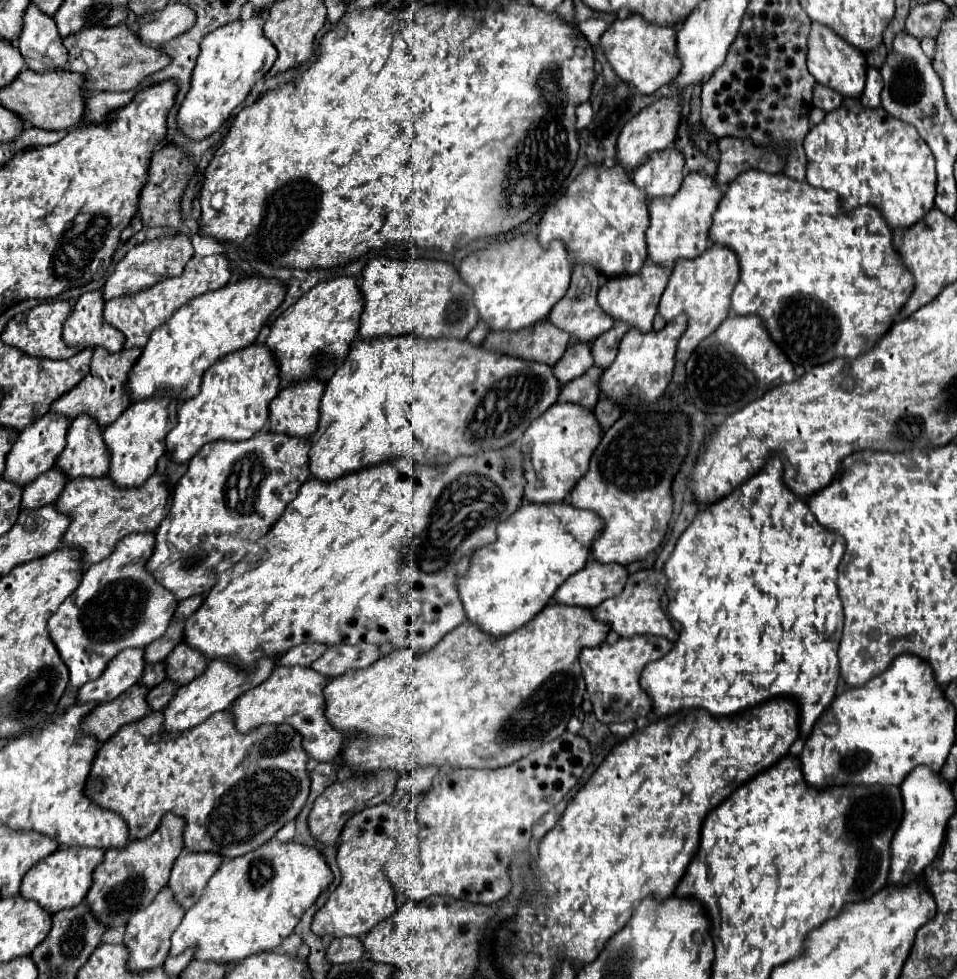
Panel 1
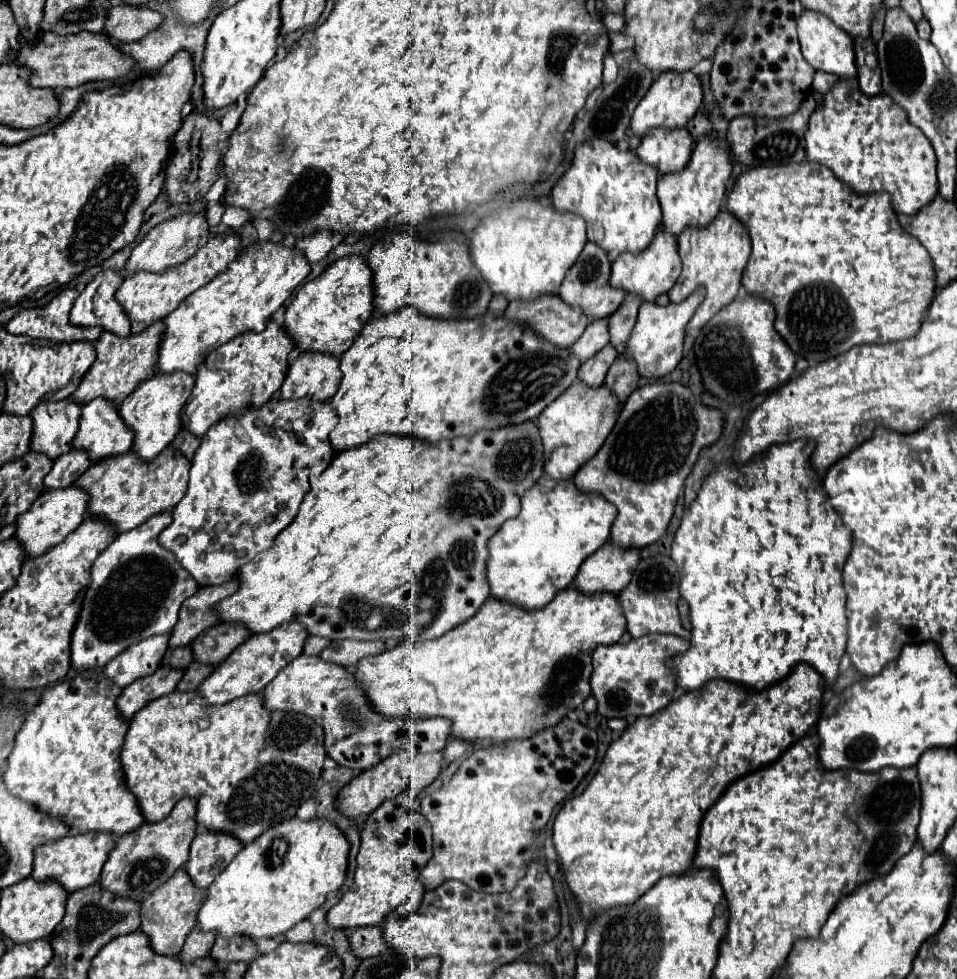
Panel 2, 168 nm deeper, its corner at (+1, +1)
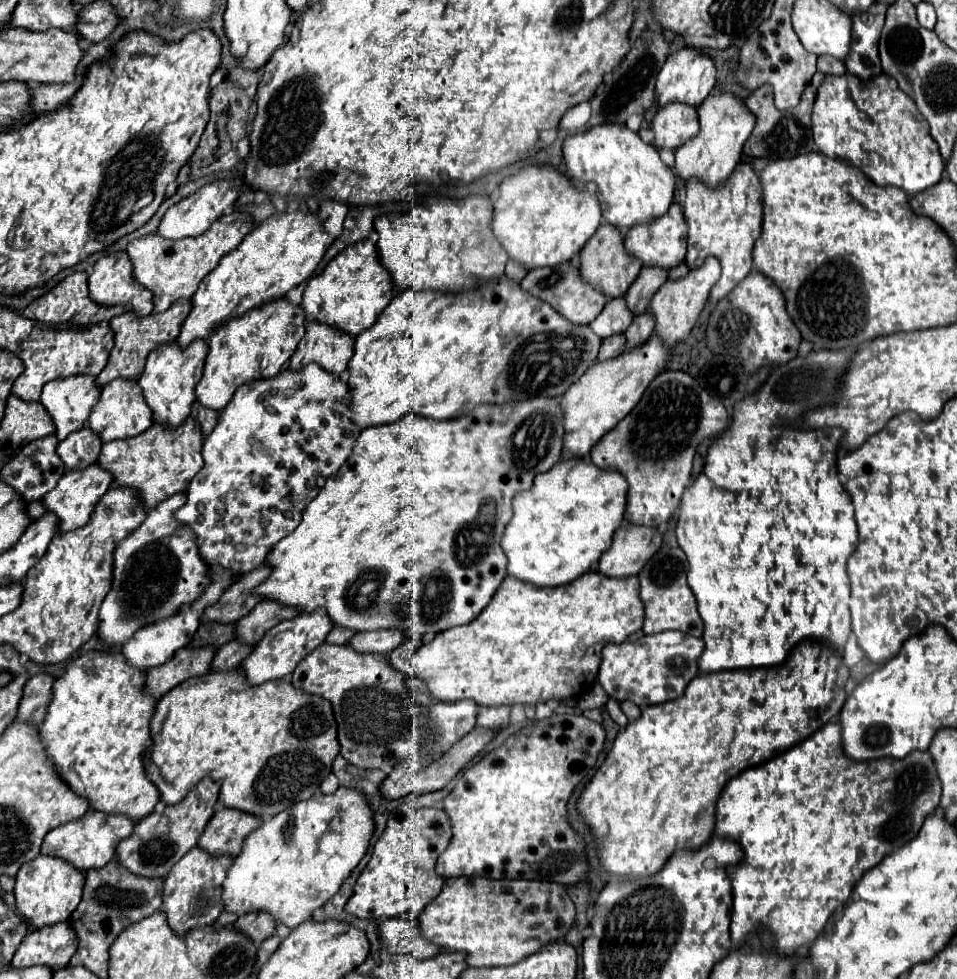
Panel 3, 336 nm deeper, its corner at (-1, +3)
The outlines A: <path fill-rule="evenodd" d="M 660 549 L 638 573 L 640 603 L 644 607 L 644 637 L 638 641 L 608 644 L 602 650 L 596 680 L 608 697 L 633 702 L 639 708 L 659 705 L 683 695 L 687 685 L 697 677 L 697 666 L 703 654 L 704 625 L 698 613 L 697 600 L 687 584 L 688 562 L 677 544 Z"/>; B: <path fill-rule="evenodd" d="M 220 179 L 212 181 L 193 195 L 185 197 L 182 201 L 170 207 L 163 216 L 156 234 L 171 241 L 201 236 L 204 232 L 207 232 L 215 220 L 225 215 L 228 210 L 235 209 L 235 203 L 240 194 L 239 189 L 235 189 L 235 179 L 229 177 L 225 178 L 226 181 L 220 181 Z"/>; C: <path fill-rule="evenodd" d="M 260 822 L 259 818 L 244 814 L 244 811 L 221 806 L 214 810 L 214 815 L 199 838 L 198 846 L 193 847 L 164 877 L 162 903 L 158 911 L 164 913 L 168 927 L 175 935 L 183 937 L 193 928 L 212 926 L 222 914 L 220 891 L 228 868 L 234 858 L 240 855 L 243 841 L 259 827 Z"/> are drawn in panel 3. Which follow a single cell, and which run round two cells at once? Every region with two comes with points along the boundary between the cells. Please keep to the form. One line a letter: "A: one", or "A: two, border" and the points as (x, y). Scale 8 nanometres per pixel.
A: two, border (645, 635), (662, 630), (677, 629), (701, 638)
B: one
C: two, border (198, 846), (215, 857), (230, 855), (233, 858)

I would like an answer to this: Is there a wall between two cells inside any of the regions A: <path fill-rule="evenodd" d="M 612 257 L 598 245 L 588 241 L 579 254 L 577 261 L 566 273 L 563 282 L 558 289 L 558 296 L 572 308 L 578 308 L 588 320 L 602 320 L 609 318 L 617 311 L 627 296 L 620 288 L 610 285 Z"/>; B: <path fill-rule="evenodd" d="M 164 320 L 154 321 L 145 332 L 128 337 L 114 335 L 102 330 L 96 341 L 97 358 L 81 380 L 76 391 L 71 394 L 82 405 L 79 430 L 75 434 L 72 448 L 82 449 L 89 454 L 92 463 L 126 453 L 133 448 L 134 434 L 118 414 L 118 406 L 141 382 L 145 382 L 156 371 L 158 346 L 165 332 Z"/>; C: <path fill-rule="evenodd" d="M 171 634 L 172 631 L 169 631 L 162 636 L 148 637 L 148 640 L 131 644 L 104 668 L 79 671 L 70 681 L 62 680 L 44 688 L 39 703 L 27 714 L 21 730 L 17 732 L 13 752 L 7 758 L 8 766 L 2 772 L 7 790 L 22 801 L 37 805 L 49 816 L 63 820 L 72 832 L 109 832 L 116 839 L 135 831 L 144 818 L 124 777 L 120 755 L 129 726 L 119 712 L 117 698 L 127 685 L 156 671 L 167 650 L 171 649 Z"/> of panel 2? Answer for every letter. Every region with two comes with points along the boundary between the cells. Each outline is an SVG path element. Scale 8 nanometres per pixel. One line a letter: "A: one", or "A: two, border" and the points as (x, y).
A: one
B: two, border (118, 405), (108, 398), (96, 396), (82, 406)
C: two, border (102, 668), (104, 674), (109, 679), (123, 688)

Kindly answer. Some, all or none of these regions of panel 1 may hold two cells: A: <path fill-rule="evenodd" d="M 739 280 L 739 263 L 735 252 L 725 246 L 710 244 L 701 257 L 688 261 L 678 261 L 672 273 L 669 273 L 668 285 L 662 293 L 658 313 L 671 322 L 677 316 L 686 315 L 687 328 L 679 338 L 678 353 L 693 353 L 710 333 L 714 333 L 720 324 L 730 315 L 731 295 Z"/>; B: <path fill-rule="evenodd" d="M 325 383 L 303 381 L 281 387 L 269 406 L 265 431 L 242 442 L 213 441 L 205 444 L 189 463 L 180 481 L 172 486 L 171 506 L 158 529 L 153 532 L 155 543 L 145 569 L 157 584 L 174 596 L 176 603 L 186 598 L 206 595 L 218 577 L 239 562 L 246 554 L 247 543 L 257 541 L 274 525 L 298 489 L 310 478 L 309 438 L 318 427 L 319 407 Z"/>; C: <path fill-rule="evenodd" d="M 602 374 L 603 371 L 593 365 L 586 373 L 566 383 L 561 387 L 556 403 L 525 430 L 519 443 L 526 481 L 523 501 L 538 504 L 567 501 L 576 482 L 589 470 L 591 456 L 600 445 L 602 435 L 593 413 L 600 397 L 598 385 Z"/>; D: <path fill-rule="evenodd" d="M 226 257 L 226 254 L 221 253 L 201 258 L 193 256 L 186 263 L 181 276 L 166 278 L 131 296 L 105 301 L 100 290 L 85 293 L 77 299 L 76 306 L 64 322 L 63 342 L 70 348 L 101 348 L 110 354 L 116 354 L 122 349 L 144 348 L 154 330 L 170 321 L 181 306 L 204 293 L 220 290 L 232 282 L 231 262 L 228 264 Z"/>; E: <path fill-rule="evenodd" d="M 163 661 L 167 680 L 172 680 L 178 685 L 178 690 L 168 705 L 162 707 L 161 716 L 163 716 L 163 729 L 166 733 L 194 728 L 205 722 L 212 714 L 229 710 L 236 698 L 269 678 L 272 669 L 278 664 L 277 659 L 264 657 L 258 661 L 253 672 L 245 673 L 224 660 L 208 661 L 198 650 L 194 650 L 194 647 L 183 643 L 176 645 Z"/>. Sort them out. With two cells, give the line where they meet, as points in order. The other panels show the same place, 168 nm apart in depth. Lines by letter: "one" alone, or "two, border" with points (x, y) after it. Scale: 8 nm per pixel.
A: one
B: two, border (266, 430), (287, 435), (308, 441)
C: two, border (557, 401), (568, 401), (582, 405), (592, 411)
D: two, border (105, 301), (102, 306), (102, 317), (123, 336), (123, 348)
E: two, border (209, 661), (202, 673), (178, 687)

